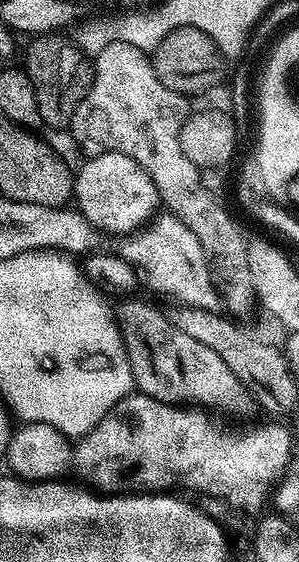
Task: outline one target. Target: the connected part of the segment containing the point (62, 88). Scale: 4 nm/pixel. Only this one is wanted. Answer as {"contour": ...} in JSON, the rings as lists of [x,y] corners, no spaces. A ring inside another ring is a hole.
{"contour":[[[59,32],[41,34],[30,39],[27,46],[27,66],[25,73],[33,84],[39,115],[43,126],[70,127],[73,116],[91,91],[92,63],[88,55],[74,41],[71,42]]]}

